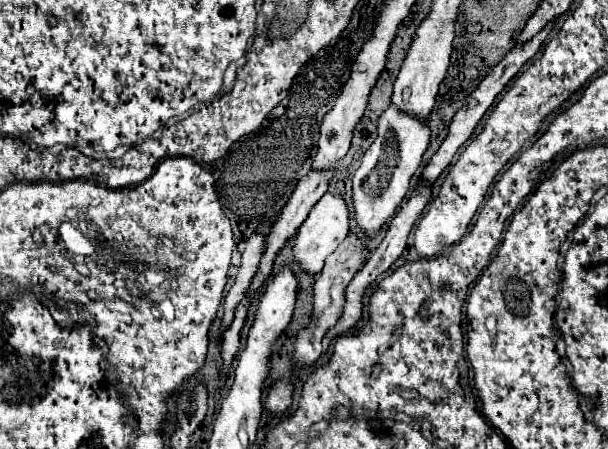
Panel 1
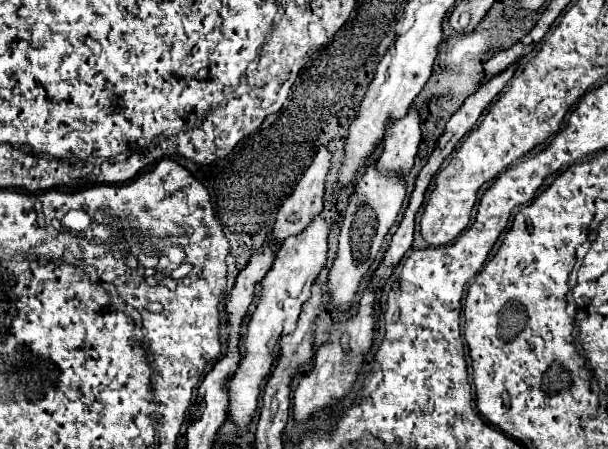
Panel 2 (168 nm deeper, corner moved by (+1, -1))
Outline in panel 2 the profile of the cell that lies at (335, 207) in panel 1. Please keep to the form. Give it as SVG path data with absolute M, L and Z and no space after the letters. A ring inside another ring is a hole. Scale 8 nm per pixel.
M316 217L306 231L302 231L296 237L288 237L282 243L280 251L276 253L276 259L270 271L264 275L264 281L260 283L262 291L260 291L258 305L252 311L250 321L246 325L244 355L238 361L236 371L226 379L228 403L230 403L228 415L230 415L230 421L240 429L246 429L256 413L260 385L268 377L274 359L280 355L280 337L294 331L300 315L300 307L310 297L310 287L326 265L328 233L330 233L328 223L322 217Z

